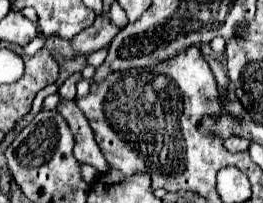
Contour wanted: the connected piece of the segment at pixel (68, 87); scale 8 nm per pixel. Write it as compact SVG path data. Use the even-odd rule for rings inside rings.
M75 72L75 74L71 74L63 84L61 84L61 88L59 88L59 94L63 96L63 98L75 98L75 90L77 90L77 82L81 80L83 76L79 74L79 72Z

